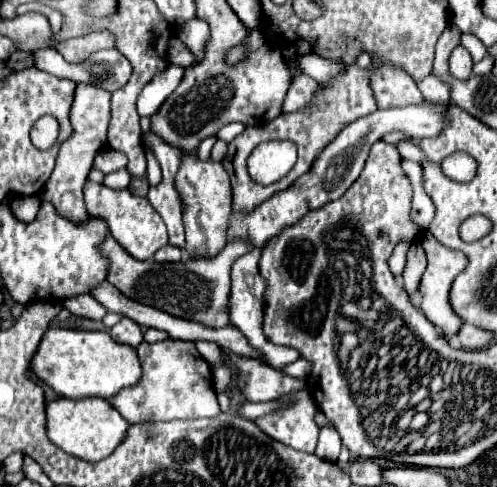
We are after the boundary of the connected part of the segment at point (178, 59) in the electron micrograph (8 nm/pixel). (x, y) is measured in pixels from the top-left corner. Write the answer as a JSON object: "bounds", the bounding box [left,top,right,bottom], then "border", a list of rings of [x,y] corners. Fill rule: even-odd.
{"bounds":[168,36,192,66],"border":[[[172,36],[170,42],[168,42],[168,60],[172,64],[182,64],[182,66],[190,66],[192,64],[190,50],[176,36]]]}

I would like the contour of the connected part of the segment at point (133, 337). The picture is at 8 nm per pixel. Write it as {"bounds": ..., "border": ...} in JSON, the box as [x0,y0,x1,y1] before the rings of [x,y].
{"bounds":[110,318,142,346],"border":[[[122,318],[112,330],[110,330],[110,336],[120,342],[120,344],[128,344],[128,346],[138,346],[142,342],[142,330],[140,326],[134,322],[134,320],[128,320],[128,318]]]}

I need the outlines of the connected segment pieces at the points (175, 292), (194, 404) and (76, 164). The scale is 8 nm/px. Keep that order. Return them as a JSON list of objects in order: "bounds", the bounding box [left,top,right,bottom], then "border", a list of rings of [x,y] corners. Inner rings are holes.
[{"bounds":[100,234,230,328],"border":[[[110,234],[100,242],[102,256],[108,258],[106,280],[114,284],[124,296],[160,308],[172,316],[184,316],[184,320],[200,320],[208,328],[220,328],[230,322],[228,318],[228,292],[230,292],[230,252],[228,246],[216,258],[188,260],[188,262],[140,262],[132,258]]]},{"bounds":[110,340,220,424],"border":[[[164,340],[156,344],[142,342],[136,348],[142,362],[144,376],[136,386],[124,388],[110,402],[126,418],[128,424],[160,422],[160,420],[188,420],[212,418],[220,414],[216,392],[212,388],[210,364],[198,354],[192,342]]]},{"bounds":[40,84,110,224],"border":[[[78,84],[76,98],[74,98],[70,112],[72,112],[70,118],[72,118],[74,134],[64,144],[60,144],[56,168],[54,168],[52,176],[48,178],[48,184],[40,192],[40,200],[52,202],[56,212],[60,216],[64,216],[66,220],[70,220],[74,224],[86,224],[90,220],[90,214],[88,214],[88,210],[84,210],[82,190],[86,184],[86,176],[92,168],[94,156],[106,144],[106,128],[108,128],[108,120],[110,120],[110,94],[92,84]]]}]

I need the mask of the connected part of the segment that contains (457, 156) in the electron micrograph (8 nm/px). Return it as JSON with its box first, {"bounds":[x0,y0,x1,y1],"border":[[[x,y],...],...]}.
{"bounds":[442,152,476,182],"border":[[[454,152],[442,162],[442,170],[456,182],[470,182],[476,174],[476,160],[466,152]]]}

